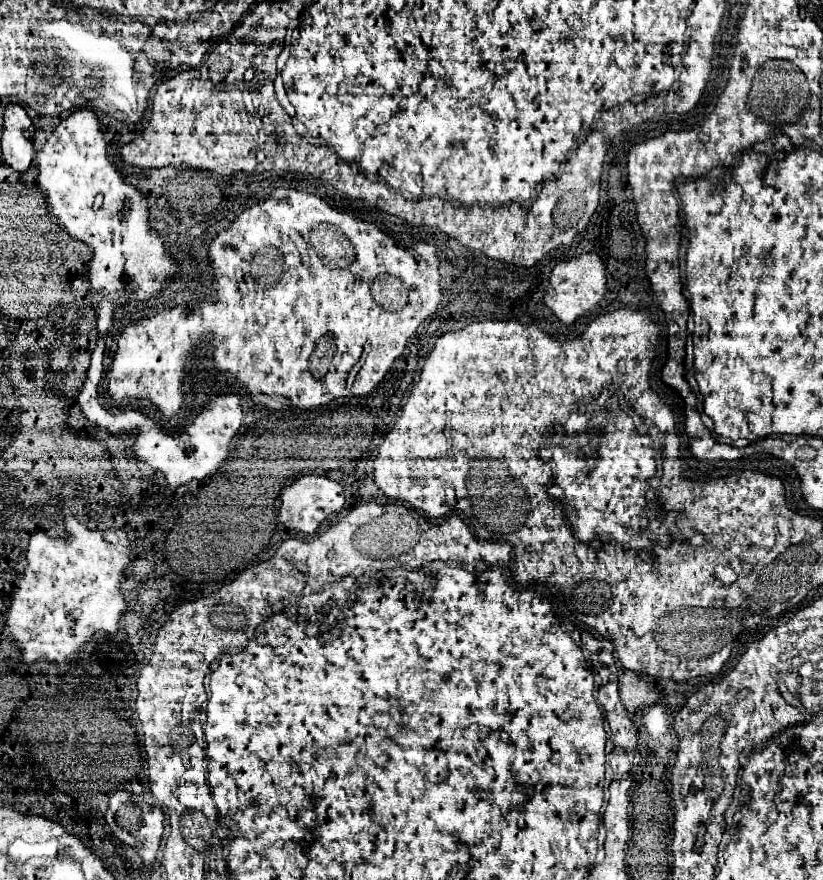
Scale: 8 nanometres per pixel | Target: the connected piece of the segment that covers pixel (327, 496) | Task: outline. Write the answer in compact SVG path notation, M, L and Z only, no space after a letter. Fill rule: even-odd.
M308 473L298 477L290 487L282 489L280 495L280 509L278 509L278 521L284 523L290 529L302 531L302 533L314 533L318 525L328 517L338 513L344 507L344 487L338 481L332 481L324 475Z

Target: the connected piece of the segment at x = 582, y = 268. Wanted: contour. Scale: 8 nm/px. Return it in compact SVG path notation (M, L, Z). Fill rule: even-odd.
M596 251L582 253L570 261L558 263L550 273L550 287L544 297L544 303L554 311L554 315L570 325L582 315L586 315L592 307L596 307L606 293L606 267Z

